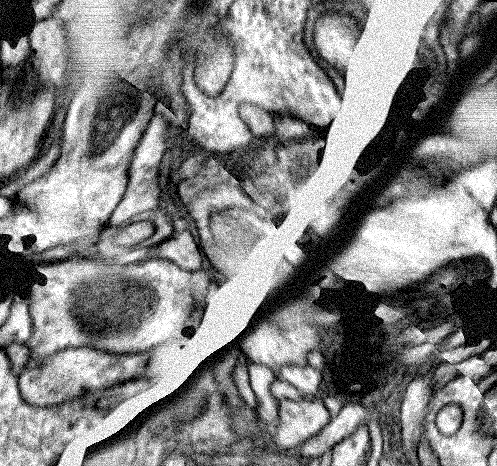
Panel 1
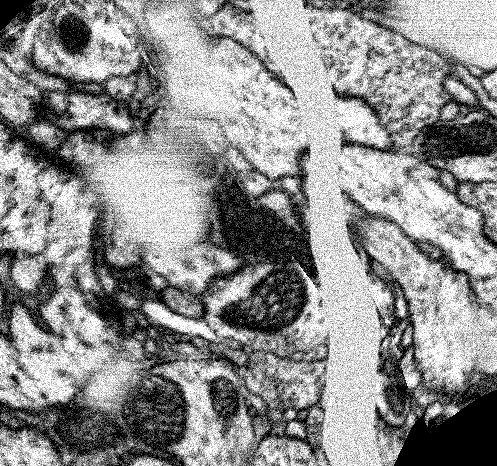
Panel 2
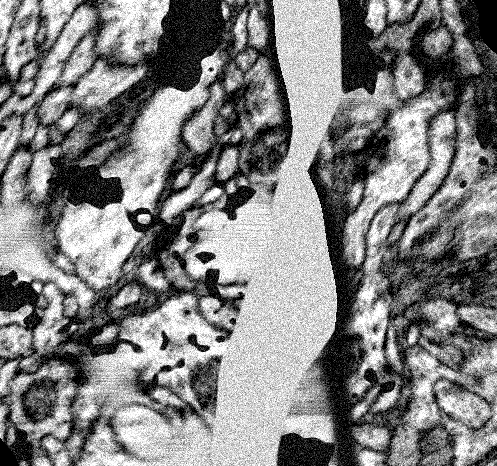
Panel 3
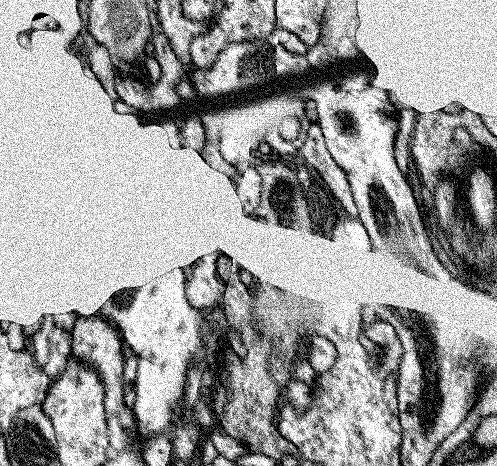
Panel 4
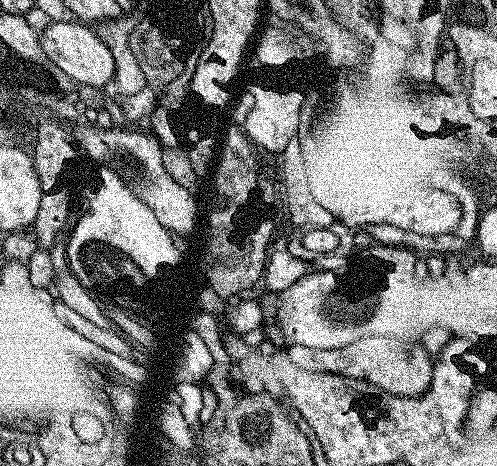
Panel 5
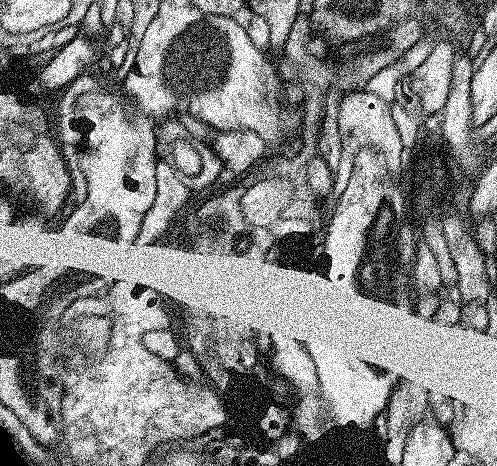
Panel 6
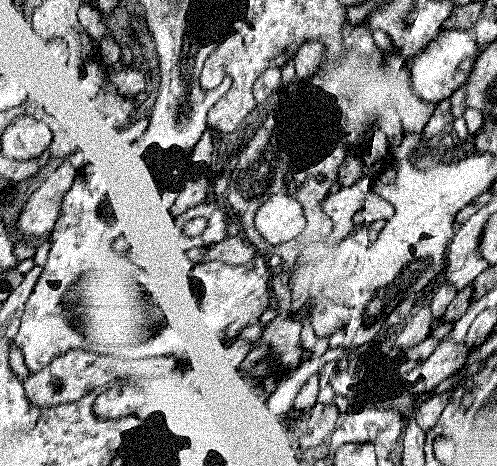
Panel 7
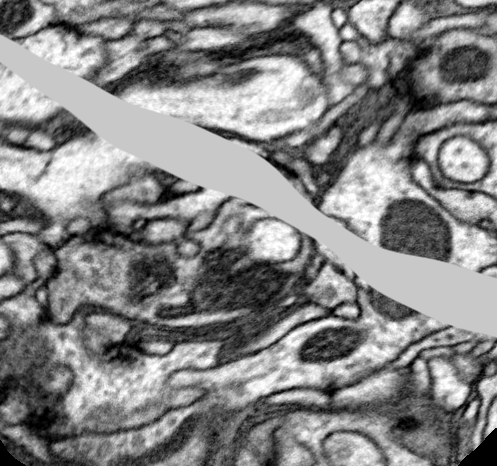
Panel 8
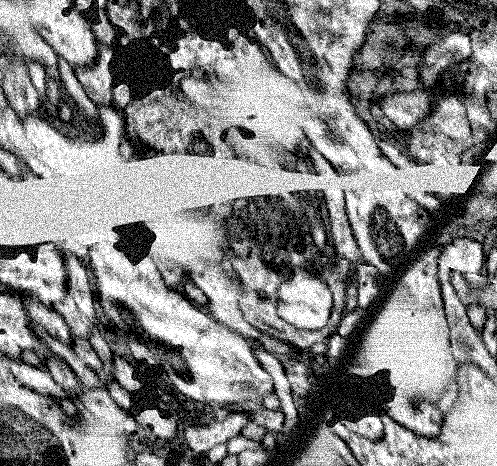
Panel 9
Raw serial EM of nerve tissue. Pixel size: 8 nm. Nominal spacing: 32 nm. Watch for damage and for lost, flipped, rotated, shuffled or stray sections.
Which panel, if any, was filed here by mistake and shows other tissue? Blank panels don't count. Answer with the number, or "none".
2

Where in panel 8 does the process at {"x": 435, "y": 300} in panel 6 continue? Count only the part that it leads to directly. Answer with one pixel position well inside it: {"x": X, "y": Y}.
{"x": 161, "y": 44}

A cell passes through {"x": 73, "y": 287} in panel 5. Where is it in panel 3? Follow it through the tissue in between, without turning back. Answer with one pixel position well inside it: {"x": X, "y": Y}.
{"x": 44, "y": 162}

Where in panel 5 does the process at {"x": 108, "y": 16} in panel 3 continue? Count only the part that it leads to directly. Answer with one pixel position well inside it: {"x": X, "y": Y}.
{"x": 4, "y": 172}

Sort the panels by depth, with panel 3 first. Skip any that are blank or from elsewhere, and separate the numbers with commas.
3, 8, 9, 7, 4, 6, 1, 5

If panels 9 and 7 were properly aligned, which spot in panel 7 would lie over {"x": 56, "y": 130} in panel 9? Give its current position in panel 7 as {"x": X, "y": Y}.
{"x": 462, "y": 159}

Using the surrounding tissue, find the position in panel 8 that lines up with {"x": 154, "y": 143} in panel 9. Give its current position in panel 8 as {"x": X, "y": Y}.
{"x": 104, "y": 250}

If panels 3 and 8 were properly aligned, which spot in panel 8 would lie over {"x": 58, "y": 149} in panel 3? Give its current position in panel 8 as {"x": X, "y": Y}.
{"x": 190, "y": 46}

